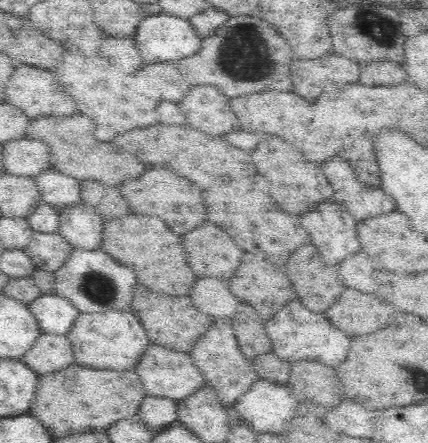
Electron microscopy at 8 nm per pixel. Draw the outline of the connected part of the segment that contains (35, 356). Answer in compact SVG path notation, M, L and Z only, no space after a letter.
M43 333L20 359L42 375L70 365L74 361L74 354L65 335Z

